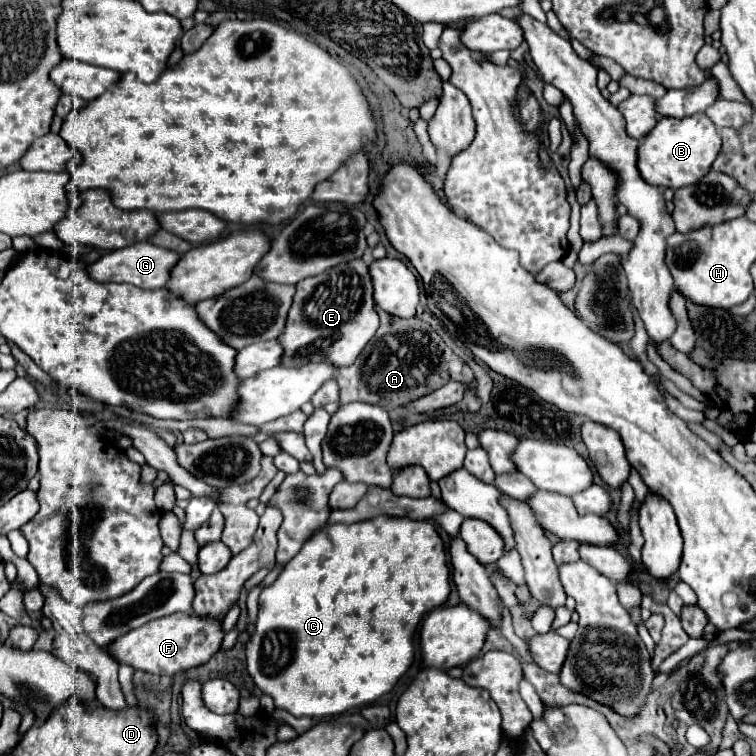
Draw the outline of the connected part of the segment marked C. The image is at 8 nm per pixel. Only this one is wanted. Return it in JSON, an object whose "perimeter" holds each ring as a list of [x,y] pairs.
{"perimeter":[[[369,519],[369,523],[353,523],[353,525],[333,525],[325,531],[315,533],[311,539],[305,541],[305,547],[283,567],[281,575],[263,589],[259,597],[259,615],[255,623],[255,631],[245,645],[247,653],[247,671],[253,677],[255,685],[269,697],[273,697],[275,707],[289,711],[295,717],[313,717],[325,719],[333,715],[341,715],[349,709],[363,707],[379,699],[381,695],[389,693],[395,683],[405,675],[415,659],[415,631],[423,619],[423,615],[439,605],[443,605],[449,597],[449,565],[445,545],[435,531],[435,527],[427,521],[409,521],[409,519]]]}

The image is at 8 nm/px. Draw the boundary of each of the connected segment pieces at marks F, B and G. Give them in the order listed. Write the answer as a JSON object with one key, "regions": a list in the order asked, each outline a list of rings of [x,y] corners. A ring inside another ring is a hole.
{"regions":[[[[173,613],[161,619],[153,619],[153,623],[145,623],[137,631],[129,631],[109,647],[113,657],[119,663],[127,663],[133,669],[141,669],[155,675],[175,675],[187,671],[191,667],[203,665],[215,655],[221,647],[225,633],[223,633],[223,619],[219,617],[199,617],[195,613]]],[[[697,113],[685,119],[659,119],[649,135],[641,141],[637,151],[637,169],[639,175],[655,187],[663,189],[681,189],[697,183],[707,175],[713,161],[721,151],[721,137],[717,127],[709,123],[705,113]]],[[[139,241],[129,247],[123,247],[123,249],[103,255],[97,263],[89,265],[89,275],[101,283],[113,281],[113,283],[129,283],[129,285],[135,285],[141,289],[161,289],[169,283],[171,269],[177,265],[179,259],[181,259],[181,255],[177,251],[157,247],[149,241]]]]}

